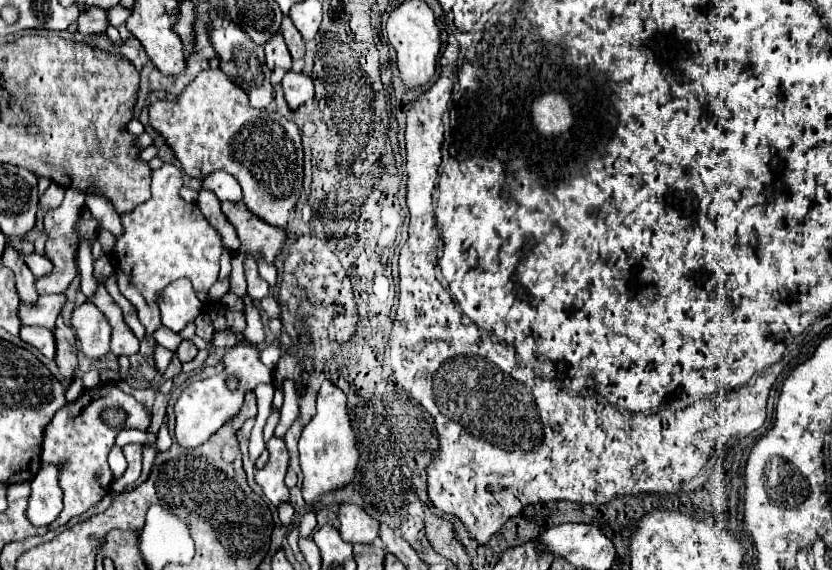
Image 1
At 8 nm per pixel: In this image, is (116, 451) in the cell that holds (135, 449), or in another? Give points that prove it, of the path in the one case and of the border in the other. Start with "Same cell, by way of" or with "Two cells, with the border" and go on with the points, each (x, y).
Two cells, with the border (115, 480), (120, 478), (126, 472), (126, 468), (128, 468), (128, 461), (124, 456), (124, 452), (122, 452), (122, 448)

